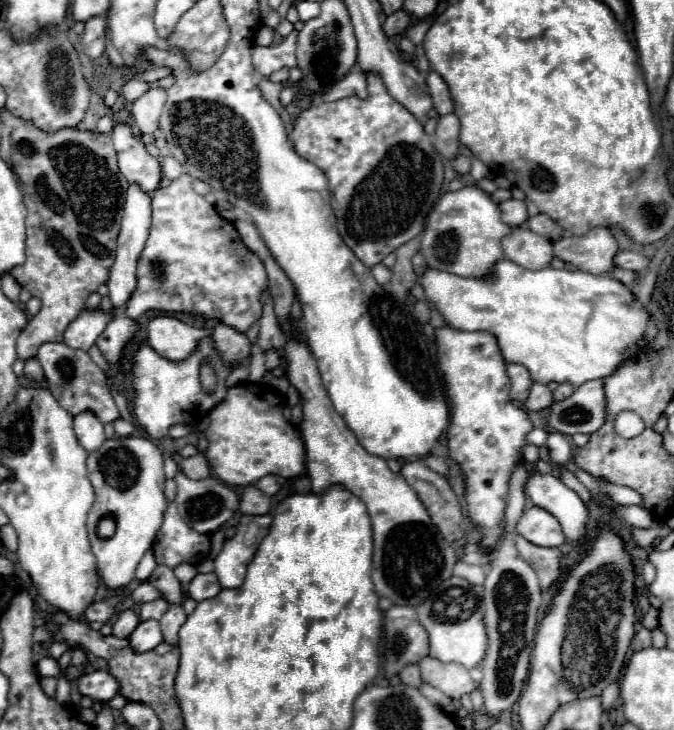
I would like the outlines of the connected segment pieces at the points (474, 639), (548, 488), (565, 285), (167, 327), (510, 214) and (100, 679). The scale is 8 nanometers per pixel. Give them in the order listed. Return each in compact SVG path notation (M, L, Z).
M425 605L417 607L417 615L421 625L429 633L429 655L443 661L443 663L459 663L467 669L473 669L479 665L485 657L487 651L487 633L485 633L485 623L483 623L483 611L471 613L463 621L437 621L431 615L431 609L425 609Z
M533 471L527 475L525 493L533 505L547 509L561 523L563 533L571 543L579 543L585 535L587 509L575 491L565 487L563 481L553 475Z
M501 259L493 265L491 277L455 277L453 273L439 273L427 267L417 277L429 303L437 307L447 325L459 331L487 331L497 337L499 351L505 363L521 363L537 383L571 383L583 385L591 379L611 375L617 365L629 357L635 357L651 337L657 335L655 323L647 309L635 301L633 293L609 275L591 275L585 271L543 267L537 271L523 269L521 265Z
M161 313L147 323L149 345L165 359L179 361L195 351L199 339L212 333L213 328L197 328L179 321L169 313Z
M509 199L509 201L503 201L499 203L499 209L501 209L501 219L503 223L507 223L509 227L519 227L521 223L527 221L527 207L525 207L525 201L517 201L517 199Z
M97 671L79 677L79 691L93 701L111 701L119 693L119 681L107 671Z

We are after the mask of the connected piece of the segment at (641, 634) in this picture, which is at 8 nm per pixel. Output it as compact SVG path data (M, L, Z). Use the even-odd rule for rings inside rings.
M641 627L633 637L633 649L645 649L651 645L651 631L647 627Z

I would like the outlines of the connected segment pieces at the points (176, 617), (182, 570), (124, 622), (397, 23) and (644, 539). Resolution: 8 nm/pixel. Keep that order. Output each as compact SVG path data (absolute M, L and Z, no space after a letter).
M169 605L169 611L159 619L167 643L177 645L177 633L179 633L181 625L185 623L185 619L187 619L187 615L181 609L181 605Z
M181 563L181 565L175 567L175 577L177 577L183 585L187 585L195 575L197 575L197 569L195 569L193 565L189 565L189 563Z
M127 609L127 611L123 611L123 613L119 615L117 623L113 625L113 635L115 635L115 637L129 637L129 635L135 631L137 625L139 625L137 613L131 611L131 609Z
M401 9L401 11L395 11L393 15L389 15L387 19L385 19L385 23L383 23L383 31L385 31L385 35L387 37L395 37L395 35L399 35L399 33L403 33L409 25L411 25L411 15L405 11L405 9Z
M633 529L633 539L635 543L653 543L657 539L655 529Z

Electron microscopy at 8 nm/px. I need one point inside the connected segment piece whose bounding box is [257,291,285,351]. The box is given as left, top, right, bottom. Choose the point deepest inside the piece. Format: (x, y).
(270, 335)

